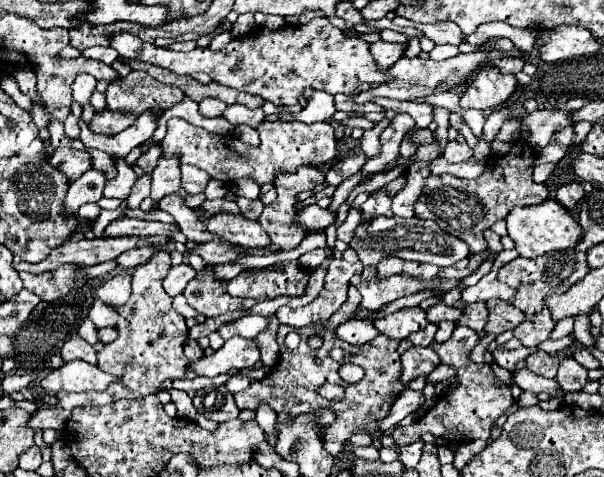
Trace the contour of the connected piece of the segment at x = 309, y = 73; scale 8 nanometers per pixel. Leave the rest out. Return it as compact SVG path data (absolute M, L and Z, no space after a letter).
M316 17L306 25L288 25L280 31L258 27L250 37L232 39L224 51L196 47L190 53L176 53L172 49L146 43L130 33L114 33L110 37L110 47L114 47L122 59L152 63L176 75L192 75L196 71L204 71L212 77L212 81L220 85L260 95L274 105L296 105L306 87L320 89L330 95L344 93L354 97L360 93L358 85L362 81L386 83L390 79L386 71L378 69L370 53L370 45L362 39L344 37L328 17Z

